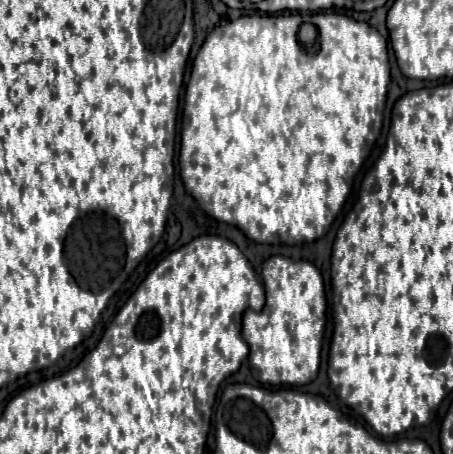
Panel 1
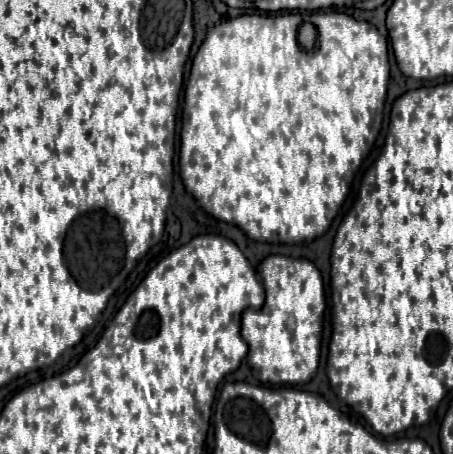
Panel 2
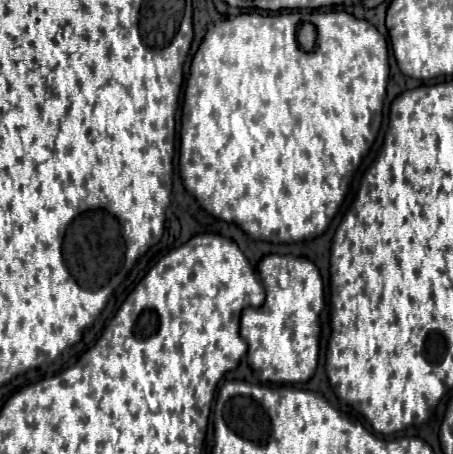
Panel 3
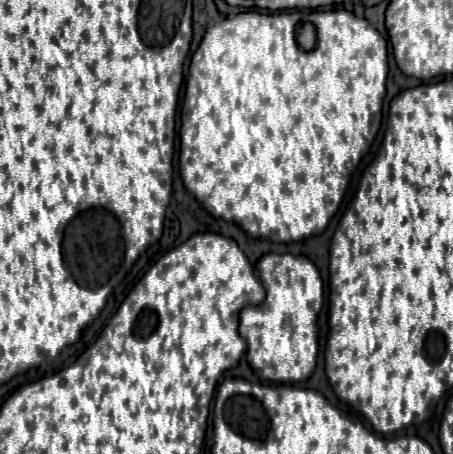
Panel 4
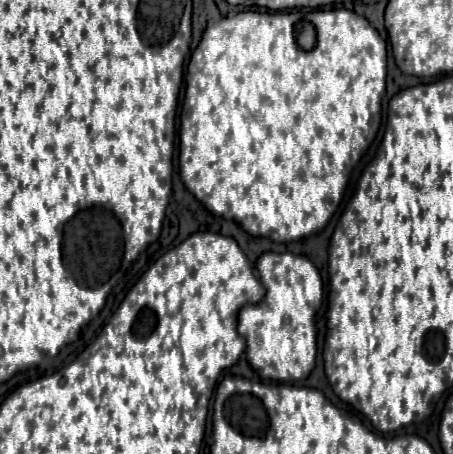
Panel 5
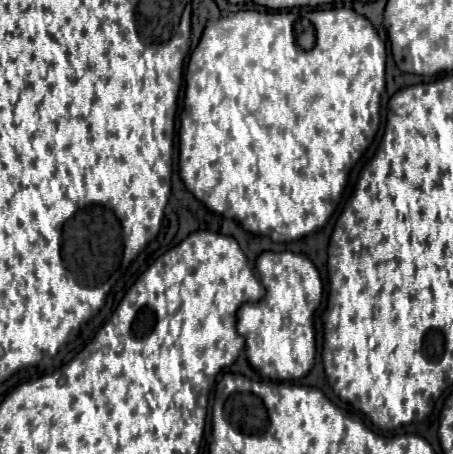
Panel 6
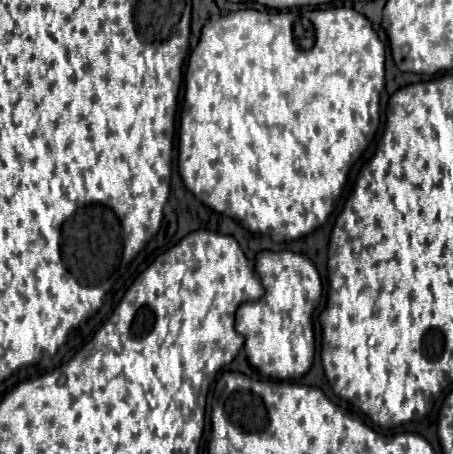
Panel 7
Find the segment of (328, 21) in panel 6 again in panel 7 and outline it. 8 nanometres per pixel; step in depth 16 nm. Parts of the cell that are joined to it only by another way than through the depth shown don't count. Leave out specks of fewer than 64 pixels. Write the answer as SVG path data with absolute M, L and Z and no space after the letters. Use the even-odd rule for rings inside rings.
M334 6L328 10L236 10L220 15L216 20L208 20L202 28L198 46L192 50L188 68L186 68L186 96L180 114L180 144L178 144L178 170L184 180L184 186L198 196L212 210L238 218L248 230L270 234L276 242L300 238L326 222L332 214L336 200L342 194L346 176L352 164L362 156L362 152L372 142L378 122L380 122L380 92L384 88L384 44L372 30L372 24L366 16L354 8ZM300 34L312 34L312 46L306 48L298 40Z

